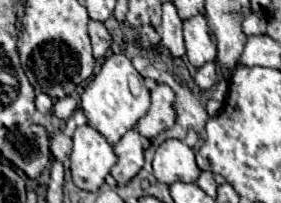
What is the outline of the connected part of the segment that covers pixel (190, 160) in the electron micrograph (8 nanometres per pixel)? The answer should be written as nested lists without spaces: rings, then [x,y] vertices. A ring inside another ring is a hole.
[[[166,140],[154,154],[154,176],[162,184],[196,182],[200,168],[196,166],[194,150],[182,140]]]

